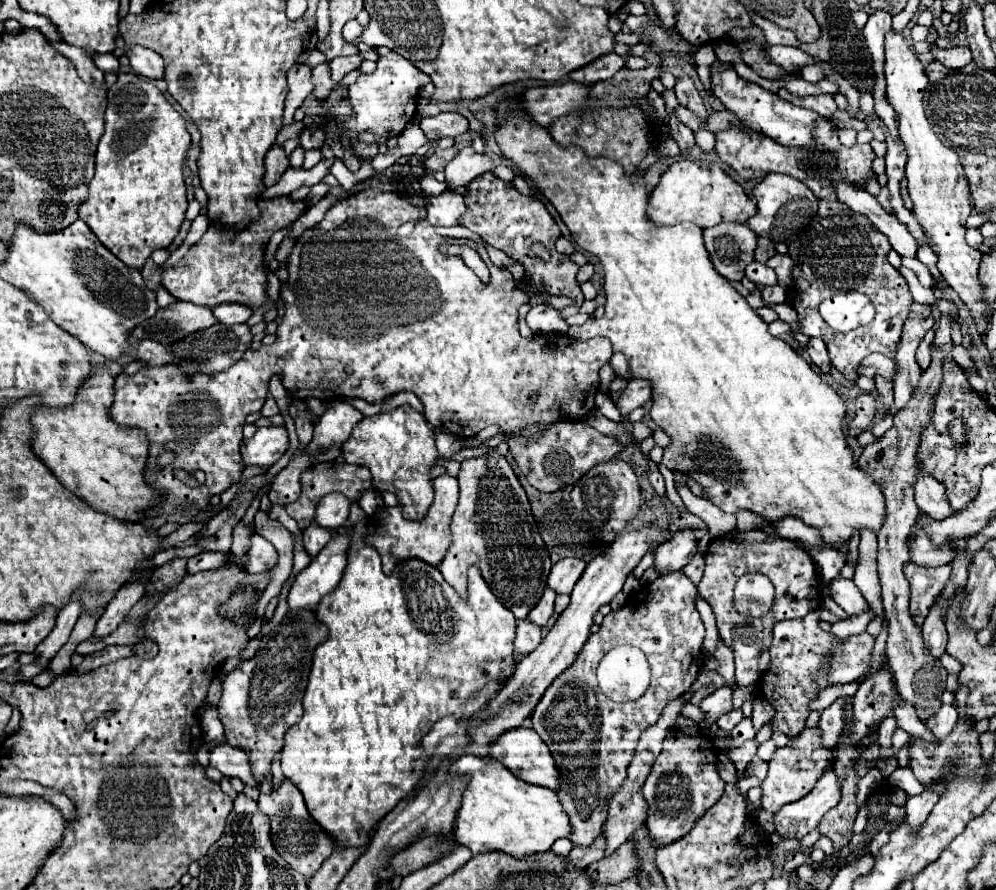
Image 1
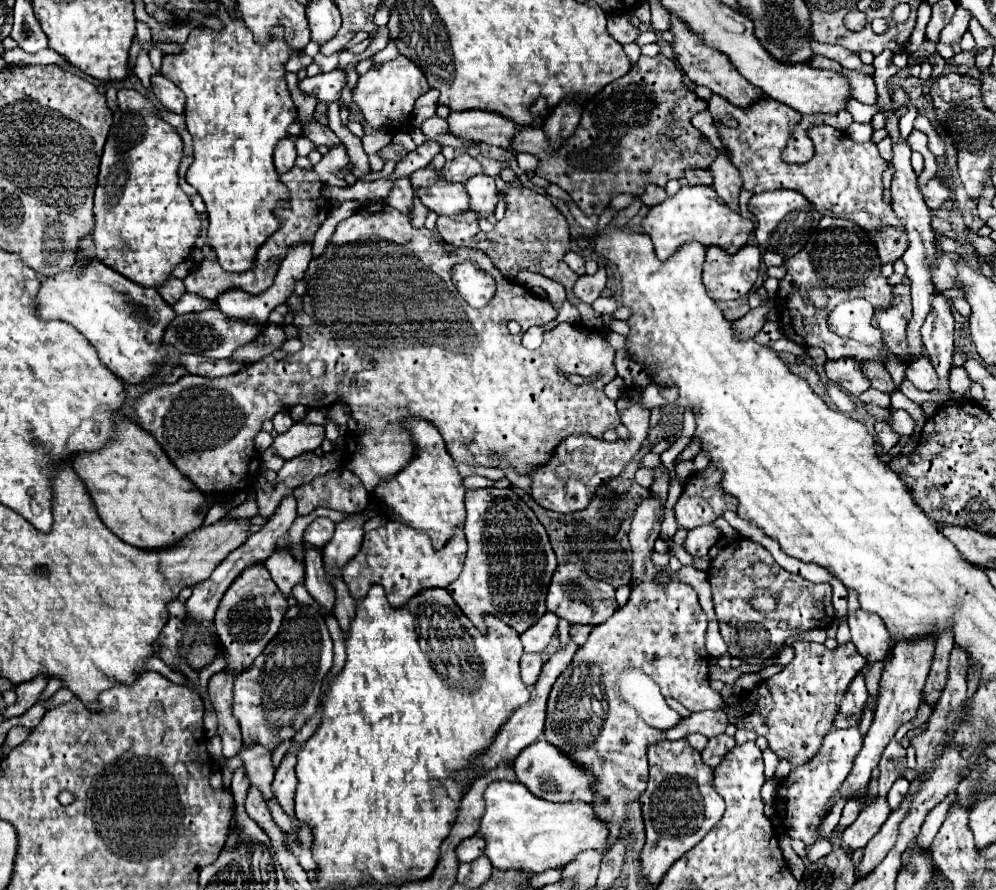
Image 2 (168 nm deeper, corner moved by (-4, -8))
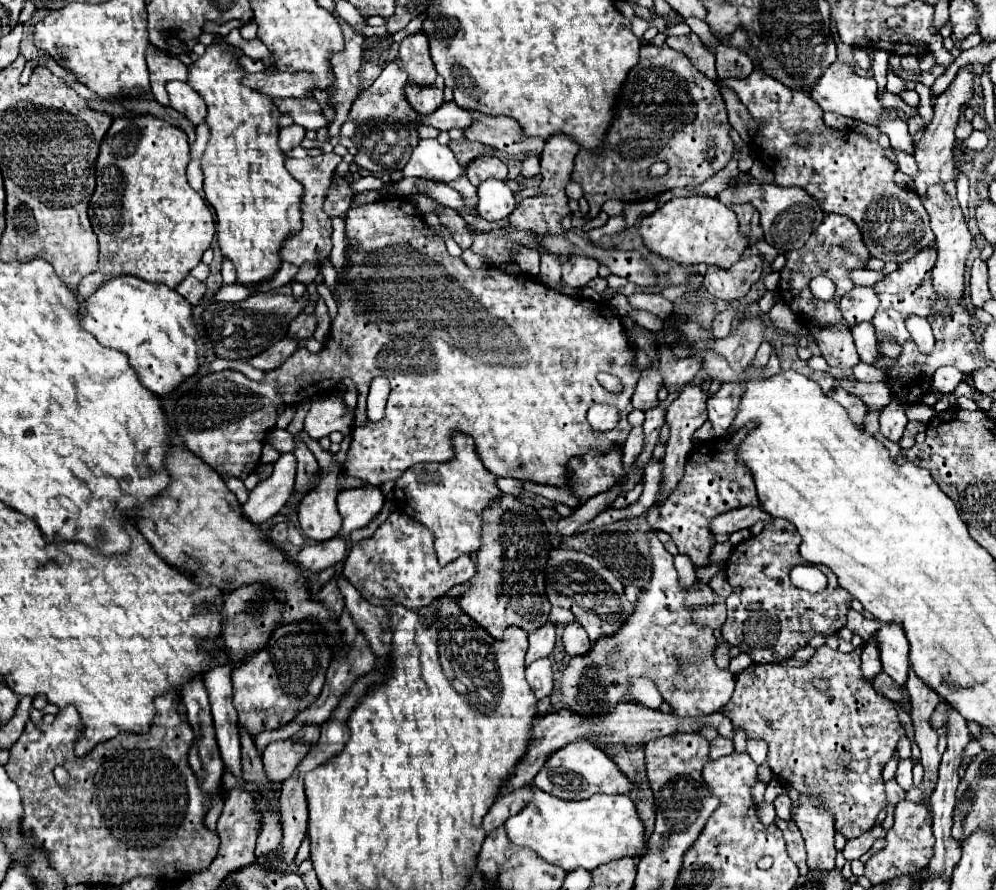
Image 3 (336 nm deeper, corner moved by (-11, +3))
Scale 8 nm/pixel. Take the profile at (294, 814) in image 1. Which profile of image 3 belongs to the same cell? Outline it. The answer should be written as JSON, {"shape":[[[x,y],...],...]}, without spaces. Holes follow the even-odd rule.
{"shape":[[[305,725],[295,739],[303,739],[303,741],[309,741],[309,743],[317,743],[319,741],[319,733],[321,733],[321,727],[317,727],[317,725]]]}

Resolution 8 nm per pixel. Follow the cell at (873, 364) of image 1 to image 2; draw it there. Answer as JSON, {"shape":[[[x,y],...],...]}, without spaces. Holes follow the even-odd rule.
{"shape":[[[842,358],[842,360],[836,360],[836,362],[828,360],[824,364],[824,372],[832,382],[840,384],[840,388],[844,388],[852,396],[858,396],[858,394],[862,394],[864,390],[870,388],[868,376],[860,370],[858,362],[850,360],[850,358]]]}

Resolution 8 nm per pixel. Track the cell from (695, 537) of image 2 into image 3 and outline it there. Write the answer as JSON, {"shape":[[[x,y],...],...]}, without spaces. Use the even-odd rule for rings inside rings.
{"shape":[[[741,507],[741,509],[733,509],[715,517],[711,521],[711,529],[713,533],[735,533],[739,529],[753,527],[757,521],[767,523],[771,519],[773,517],[769,513],[763,513],[763,509],[759,507]]]}

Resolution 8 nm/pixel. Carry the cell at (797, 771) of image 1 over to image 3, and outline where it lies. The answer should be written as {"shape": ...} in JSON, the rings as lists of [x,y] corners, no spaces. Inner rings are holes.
{"shape":[[[799,795],[799,809],[793,821],[797,823],[807,849],[807,867],[809,871],[833,871],[835,869],[835,827],[833,817],[809,795]]]}

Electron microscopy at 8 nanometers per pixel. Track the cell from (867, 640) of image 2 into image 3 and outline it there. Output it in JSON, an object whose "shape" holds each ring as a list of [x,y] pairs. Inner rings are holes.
{"shape":[[[883,623],[875,633],[881,649],[883,671],[897,683],[905,685],[909,671],[909,643],[899,623]]]}

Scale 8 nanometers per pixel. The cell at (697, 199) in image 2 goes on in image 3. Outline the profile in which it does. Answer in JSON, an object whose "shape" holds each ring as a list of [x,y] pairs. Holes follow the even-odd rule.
{"shape":[[[675,197],[669,203],[661,205],[655,213],[641,219],[639,233],[645,247],[659,255],[661,259],[681,263],[681,265],[715,265],[729,269],[743,257],[747,249],[747,237],[739,231],[737,215],[719,203],[713,197]]]}

